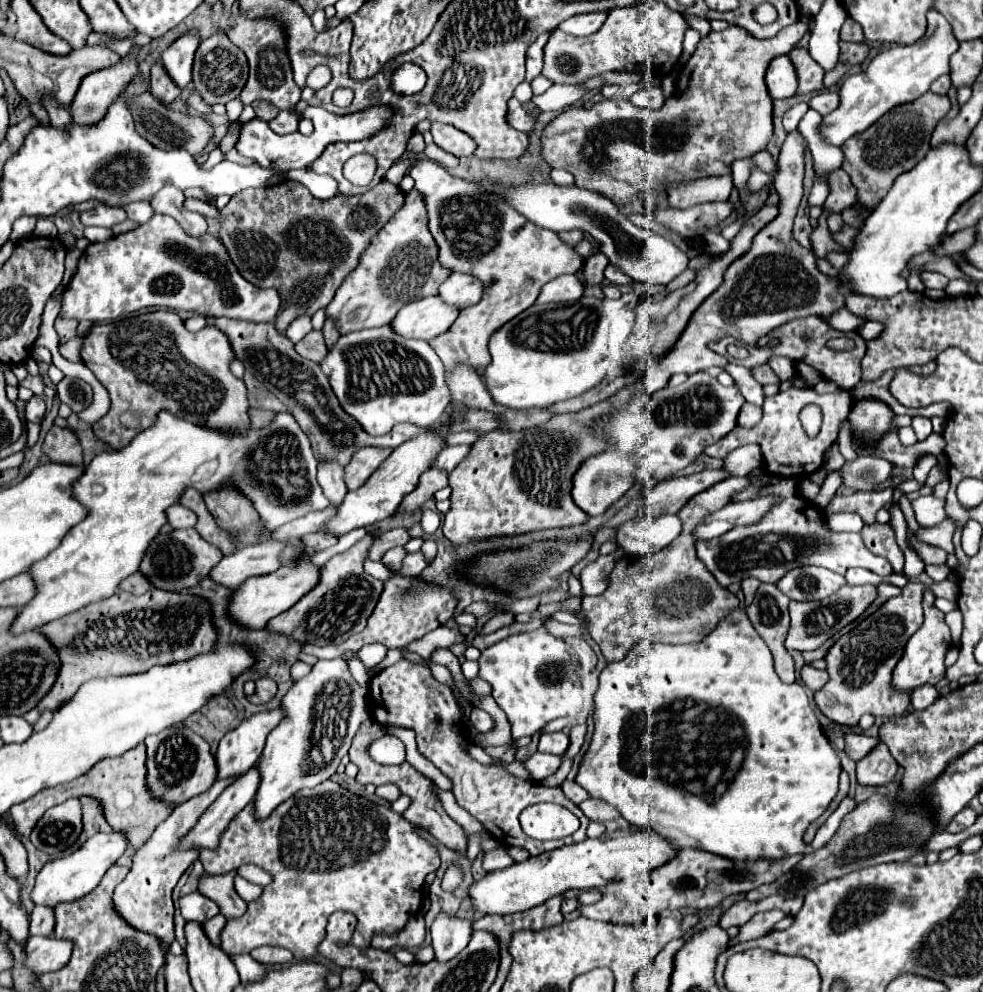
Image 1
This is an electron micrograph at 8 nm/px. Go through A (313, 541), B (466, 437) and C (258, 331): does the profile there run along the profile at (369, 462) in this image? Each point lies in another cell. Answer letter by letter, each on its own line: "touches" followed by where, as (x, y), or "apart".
A: apart
B: apart
C: touches (367, 446)

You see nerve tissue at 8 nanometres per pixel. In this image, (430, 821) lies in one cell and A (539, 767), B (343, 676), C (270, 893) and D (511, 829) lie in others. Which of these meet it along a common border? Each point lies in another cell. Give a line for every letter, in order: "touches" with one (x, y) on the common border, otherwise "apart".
A: apart
B: touches (356, 733)
C: touches (408, 821)
D: touches (378, 722)

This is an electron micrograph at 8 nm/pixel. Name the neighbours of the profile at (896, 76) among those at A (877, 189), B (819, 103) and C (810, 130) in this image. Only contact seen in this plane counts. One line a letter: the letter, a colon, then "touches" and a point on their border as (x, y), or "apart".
A: touches (884, 114)
B: touches (837, 106)
C: touches (818, 127)

